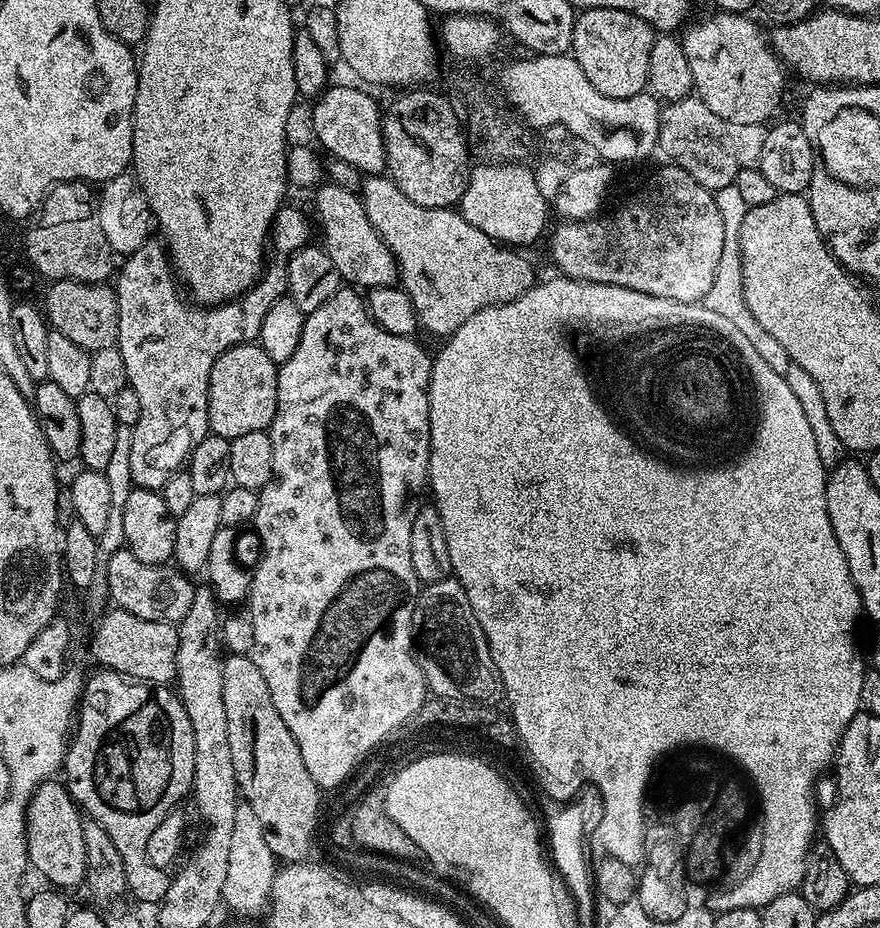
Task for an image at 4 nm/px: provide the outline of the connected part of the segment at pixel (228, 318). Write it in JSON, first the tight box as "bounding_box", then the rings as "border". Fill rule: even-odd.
{"bounding_box":[114,207,314,490],"border":[[[281,207],[276,214],[276,223],[270,233],[270,255],[260,279],[247,292],[234,300],[226,300],[223,304],[193,306],[187,299],[184,301],[180,297],[181,289],[170,267],[170,257],[159,239],[147,239],[138,250],[126,256],[123,261],[125,264],[121,268],[119,265],[114,276],[118,302],[118,336],[115,347],[119,348],[126,362],[128,388],[136,395],[136,408],[140,411],[136,416],[136,424],[131,425],[130,478],[135,487],[160,490],[172,476],[185,467],[193,444],[202,442],[202,438],[210,432],[208,391],[210,370],[214,370],[214,362],[218,362],[218,358],[234,346],[259,341],[262,322],[270,311],[270,306],[274,306],[274,302],[288,294],[288,258],[311,241],[308,239],[312,236],[312,228],[314,232],[311,219],[308,221],[298,209],[288,207]]]}

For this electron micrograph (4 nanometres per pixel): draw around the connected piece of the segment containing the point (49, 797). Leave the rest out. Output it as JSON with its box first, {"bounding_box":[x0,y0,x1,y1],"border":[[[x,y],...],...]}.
{"bounding_box":[24,778,86,890],"border":[[[49,778],[43,784],[39,784],[36,793],[28,804],[28,815],[24,822],[24,829],[28,835],[28,862],[33,869],[37,868],[46,879],[49,885],[55,886],[60,890],[69,890],[75,884],[78,886],[84,884],[84,875],[86,874],[86,845],[82,839],[82,826],[85,817],[81,809],[68,792],[67,787],[59,779]]]}

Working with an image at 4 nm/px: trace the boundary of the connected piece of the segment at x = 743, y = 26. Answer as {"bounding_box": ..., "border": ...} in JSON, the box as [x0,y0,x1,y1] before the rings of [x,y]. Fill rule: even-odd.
{"bounding_box":[682,11,786,126],"border":[[[713,11],[713,16],[705,20],[689,23],[682,32],[682,43],[686,50],[686,58],[690,61],[690,74],[695,95],[700,97],[718,118],[722,118],[730,126],[736,124],[760,124],[763,120],[773,119],[772,111],[780,104],[780,95],[784,92],[784,76],[786,69],[779,56],[772,50],[767,35],[760,33],[760,28],[747,15],[735,12]]]}

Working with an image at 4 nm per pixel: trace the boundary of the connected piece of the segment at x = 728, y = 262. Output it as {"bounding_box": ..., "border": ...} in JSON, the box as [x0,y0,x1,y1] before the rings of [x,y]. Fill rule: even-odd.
{"bounding_box":[702,185,791,374],"border":[[[736,185],[723,187],[722,190],[713,193],[713,196],[717,203],[718,212],[722,217],[723,246],[722,255],[718,262],[718,270],[715,271],[714,285],[704,295],[702,302],[714,314],[719,314],[722,318],[729,319],[749,339],[754,350],[761,355],[765,363],[769,363],[778,373],[784,374],[791,364],[789,355],[786,354],[786,350],[782,350],[782,346],[778,342],[774,342],[772,334],[766,334],[766,330],[759,325],[749,306],[746,305],[745,288],[742,286],[740,232],[742,222],[745,221],[745,215],[749,209]]]}

